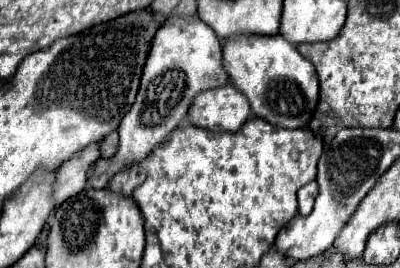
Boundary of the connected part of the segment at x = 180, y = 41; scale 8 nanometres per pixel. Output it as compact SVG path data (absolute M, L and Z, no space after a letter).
M168 17L164 21L164 27L156 31L156 39L152 39L136 101L132 103L128 115L124 115L118 127L120 149L112 159L98 159L98 163L92 167L92 177L88 177L88 185L104 189L114 177L114 173L118 173L122 167L144 161L156 145L164 143L166 137L174 129L178 129L180 121L188 113L194 95L206 89L222 87L226 83L228 75L222 67L222 43L216 33L198 17Z

